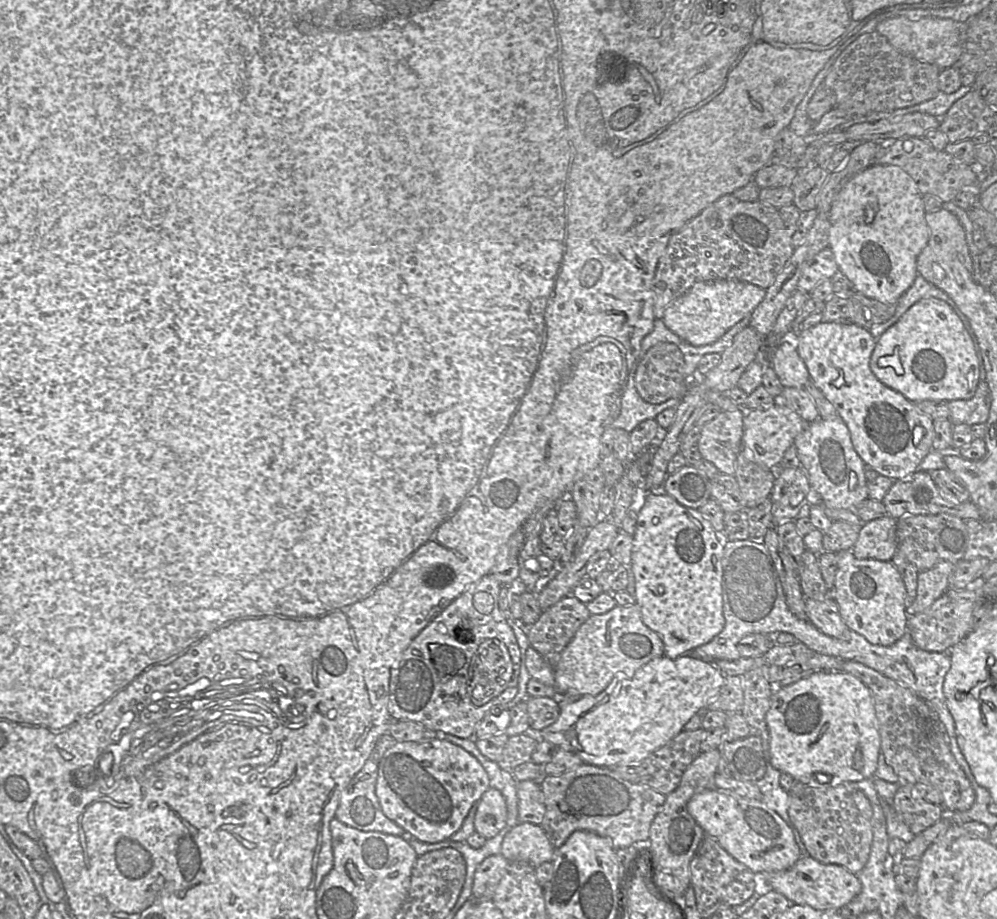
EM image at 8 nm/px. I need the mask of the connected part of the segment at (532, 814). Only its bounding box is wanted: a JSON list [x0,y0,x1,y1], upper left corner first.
[517,780,546,825]

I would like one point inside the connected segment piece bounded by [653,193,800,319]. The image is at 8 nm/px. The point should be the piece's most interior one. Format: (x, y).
(749, 241)

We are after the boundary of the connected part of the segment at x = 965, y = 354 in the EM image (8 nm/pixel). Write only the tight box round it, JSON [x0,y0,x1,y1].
[870,298,980,403]

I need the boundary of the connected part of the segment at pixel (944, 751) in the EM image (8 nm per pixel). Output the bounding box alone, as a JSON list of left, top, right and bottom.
[842,660,976,813]

